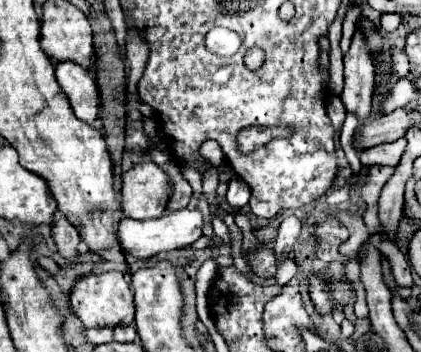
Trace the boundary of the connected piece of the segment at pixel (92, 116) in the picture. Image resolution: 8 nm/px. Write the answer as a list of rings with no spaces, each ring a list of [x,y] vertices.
[[[62,62],[56,66],[56,80],[66,92],[76,118],[92,124],[100,112],[100,94],[90,72],[74,66],[72,62]]]

